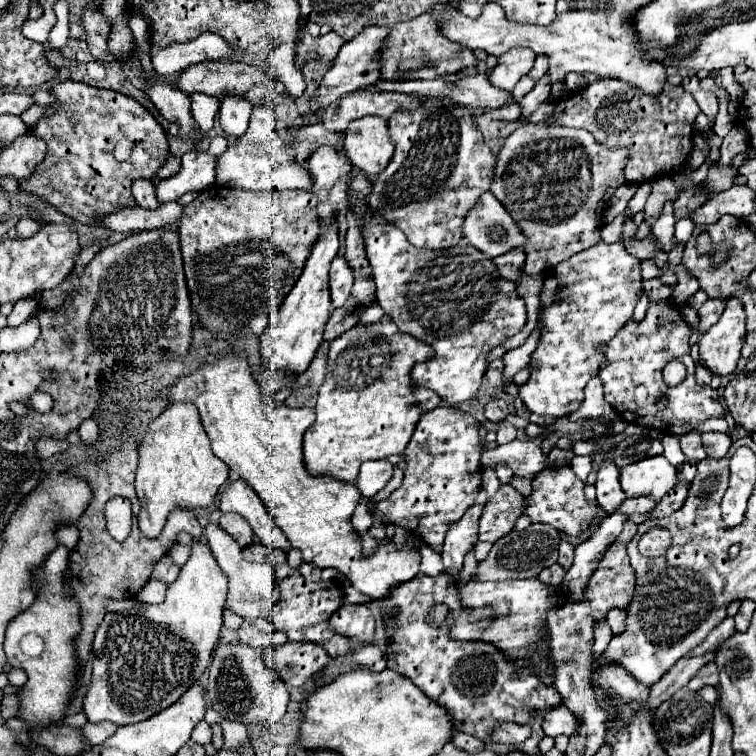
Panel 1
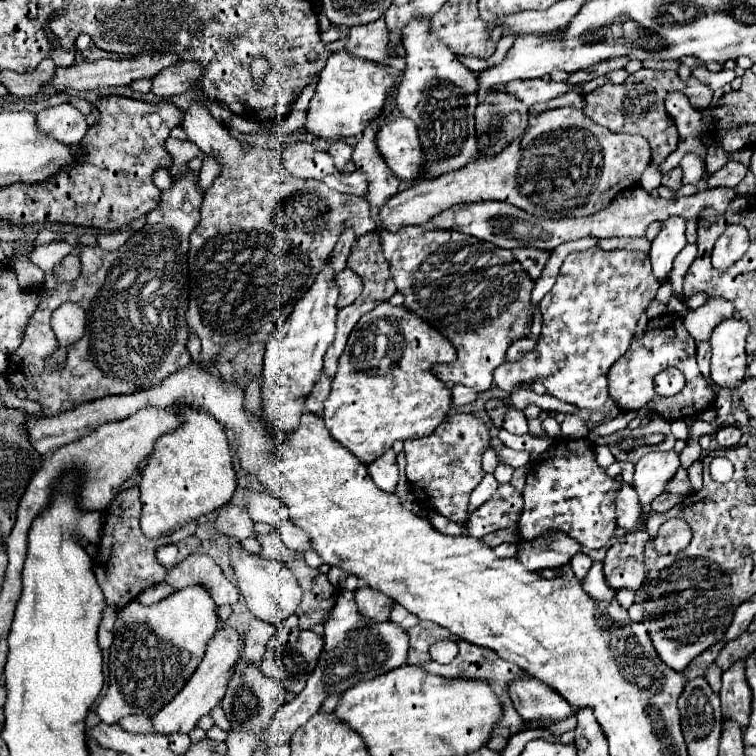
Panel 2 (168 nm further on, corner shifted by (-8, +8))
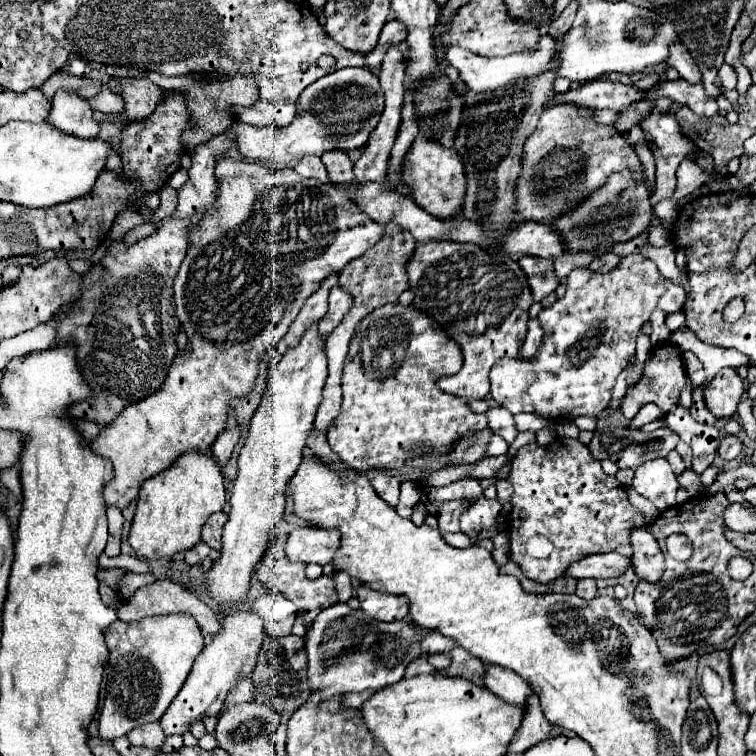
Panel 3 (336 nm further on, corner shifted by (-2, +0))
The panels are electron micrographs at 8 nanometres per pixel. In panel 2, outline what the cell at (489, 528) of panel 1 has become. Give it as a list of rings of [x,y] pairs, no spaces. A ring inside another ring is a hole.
[[[506,483],[500,485],[496,493],[468,517],[466,531],[470,537],[480,539],[498,529],[516,527],[520,513],[522,513],[522,495],[510,483]]]

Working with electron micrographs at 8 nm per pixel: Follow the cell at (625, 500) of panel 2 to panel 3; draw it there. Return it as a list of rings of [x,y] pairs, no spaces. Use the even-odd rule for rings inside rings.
[[[640,525],[640,529],[632,529],[630,545],[632,545],[630,561],[636,575],[648,581],[658,581],[660,575],[664,573],[664,557],[646,525]]]

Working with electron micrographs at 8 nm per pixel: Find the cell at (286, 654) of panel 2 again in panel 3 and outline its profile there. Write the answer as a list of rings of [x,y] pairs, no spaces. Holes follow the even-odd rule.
[[[298,635],[266,637],[260,647],[258,663],[252,671],[256,701],[270,705],[276,713],[294,713],[310,697],[306,667],[308,667],[308,659],[304,649],[304,637],[298,637]]]

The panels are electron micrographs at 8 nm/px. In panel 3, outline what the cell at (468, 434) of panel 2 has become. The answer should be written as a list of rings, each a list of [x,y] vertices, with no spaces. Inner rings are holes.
[[[464,499],[440,503],[440,507],[438,507],[438,523],[440,523],[440,529],[442,531],[450,531],[450,533],[460,531],[458,519],[460,519],[460,515],[466,509],[468,509],[468,501],[464,501]]]

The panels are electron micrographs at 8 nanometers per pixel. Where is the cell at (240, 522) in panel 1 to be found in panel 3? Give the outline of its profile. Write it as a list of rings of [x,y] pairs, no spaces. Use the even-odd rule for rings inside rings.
[[[218,511],[218,513],[208,517],[206,525],[202,527],[202,541],[208,547],[212,547],[216,551],[222,549],[222,527],[226,521],[228,521],[228,515],[224,511]]]

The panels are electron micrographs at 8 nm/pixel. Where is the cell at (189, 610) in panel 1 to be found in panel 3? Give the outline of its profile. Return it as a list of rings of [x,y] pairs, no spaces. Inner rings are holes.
[[[174,613],[174,615],[144,617],[132,623],[116,619],[106,629],[106,645],[110,651],[110,659],[106,665],[106,697],[98,719],[98,731],[102,739],[114,739],[126,735],[134,727],[158,721],[166,713],[168,705],[184,685],[196,655],[204,649],[204,637],[192,615]]]

